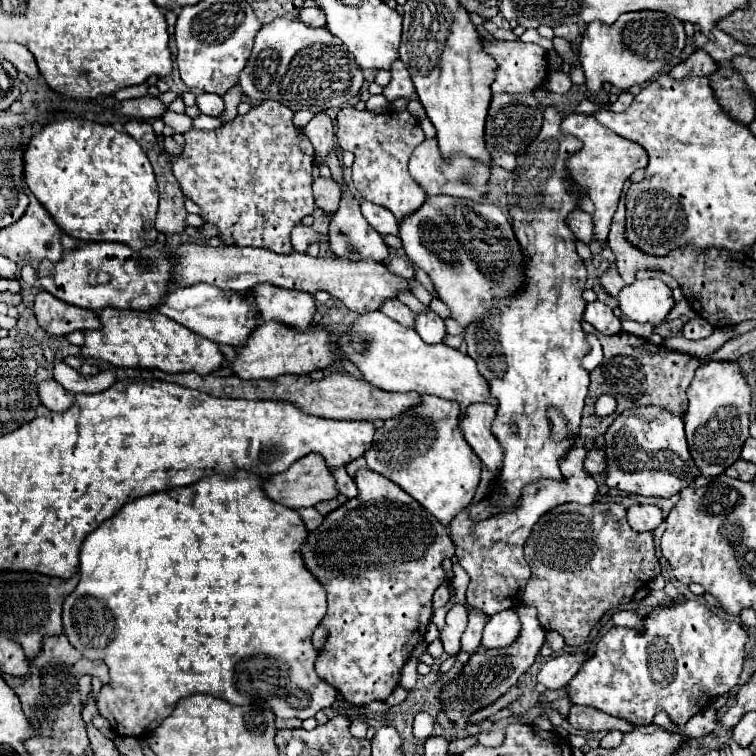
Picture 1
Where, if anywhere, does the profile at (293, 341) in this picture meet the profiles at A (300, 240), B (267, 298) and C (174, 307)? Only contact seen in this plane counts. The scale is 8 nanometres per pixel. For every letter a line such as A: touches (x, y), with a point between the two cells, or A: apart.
A: apart
B: touches (286, 325)
C: touches (248, 335)

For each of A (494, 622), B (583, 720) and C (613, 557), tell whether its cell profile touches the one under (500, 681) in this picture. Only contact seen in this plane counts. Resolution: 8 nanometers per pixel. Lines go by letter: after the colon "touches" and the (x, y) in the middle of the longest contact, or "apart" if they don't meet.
A: touches (515, 638)
B: apart
C: touches (537, 613)

